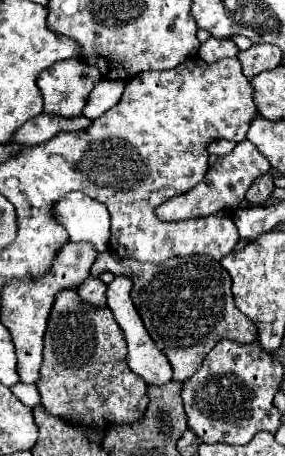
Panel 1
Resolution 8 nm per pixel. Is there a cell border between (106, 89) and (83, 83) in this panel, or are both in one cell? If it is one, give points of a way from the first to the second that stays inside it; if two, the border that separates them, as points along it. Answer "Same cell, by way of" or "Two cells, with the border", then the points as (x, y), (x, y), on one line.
Two cells, with the border (81, 116), (91, 90), (94, 90), (97, 82), (102, 79)

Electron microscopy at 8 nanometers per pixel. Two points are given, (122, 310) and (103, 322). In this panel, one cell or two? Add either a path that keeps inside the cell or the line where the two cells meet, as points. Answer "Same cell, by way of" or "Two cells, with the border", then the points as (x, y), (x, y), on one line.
Two cells, with the border (106, 305), (113, 313), (115, 322), (119, 324), (119, 328), (123, 331), (123, 336), (126, 340), (127, 364), (131, 370)

